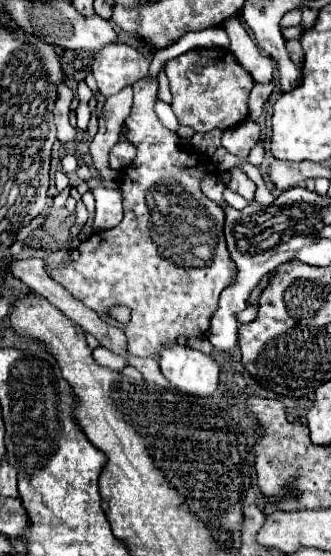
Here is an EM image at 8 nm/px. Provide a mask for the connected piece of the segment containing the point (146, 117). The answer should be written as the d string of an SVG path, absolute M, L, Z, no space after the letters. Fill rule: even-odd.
M141 79L133 85L133 91L135 91L135 99L133 99L133 109L131 109L131 115L125 119L125 125L127 125L127 141L131 141L135 147L137 147L137 155L133 159L133 163L123 171L123 181L121 181L121 191L123 191L123 209L125 209L125 217L121 221L121 225L117 225L115 229L105 229L105 231L97 231L93 233L85 243L79 245L79 261L75 263L67 263L63 265L63 261L67 259L67 253L69 253L69 247L61 247L57 249L55 253L51 253L45 263L47 265L53 265L55 271L51 273L51 277L55 281L59 281L75 299L79 299L83 305L87 305L89 309L93 309L95 313L99 313L99 317L103 317L107 323L119 327L125 331L127 335L127 341L129 341L129 349L133 355L139 355L139 357L151 357L155 353L161 351L163 345L169 345L169 343L175 343L179 337L205 337L207 329L209 329L209 321L211 321L211 315L215 313L217 309L217 303L219 303L219 295L225 287L229 287L233 281L235 281L235 275L237 275L237 267L233 263L233 259L229 257L229 251L227 251L227 245L225 245L225 237L223 237L223 209L215 203L211 203L211 199L203 197L201 189L199 189L199 177L203 177L203 173L215 173L215 165L209 157L199 157L199 153L191 151L191 149L185 149L177 143L177 135L171 133L169 129L165 129L157 115L155 115L155 101L157 101L157 79L155 81L147 81L147 79ZM115 305L125 305L131 309L131 319L129 323L119 323L117 319L113 319L109 315L109 309L115 307Z

